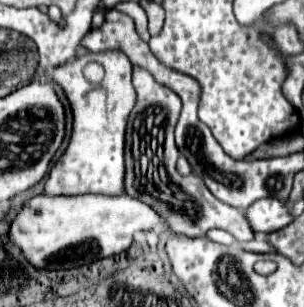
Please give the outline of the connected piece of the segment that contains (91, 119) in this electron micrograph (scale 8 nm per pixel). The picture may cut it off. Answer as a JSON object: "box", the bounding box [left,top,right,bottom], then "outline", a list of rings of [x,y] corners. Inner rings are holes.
{"box":[45,51,135,195],"outline":[[[119,51],[87,53],[73,57],[63,67],[53,71],[53,79],[61,85],[73,113],[73,131],[69,145],[61,157],[53,161],[53,167],[45,179],[47,195],[123,195],[123,141],[127,117],[135,105],[135,89],[131,85],[131,63]],[[101,63],[105,77],[95,83],[87,81],[84,69],[88,64]]]}

